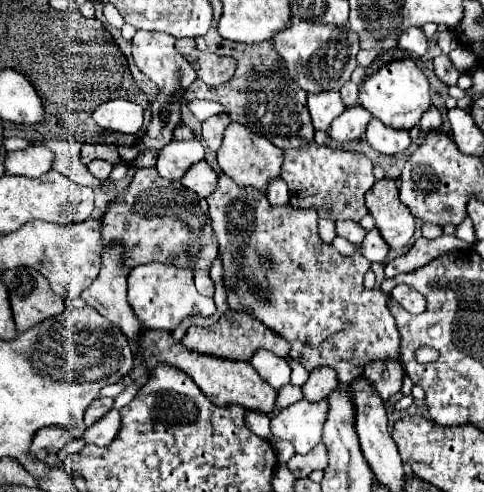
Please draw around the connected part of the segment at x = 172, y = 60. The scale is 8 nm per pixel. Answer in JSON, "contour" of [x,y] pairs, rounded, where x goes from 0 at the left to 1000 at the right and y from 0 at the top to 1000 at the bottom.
{"contour":[[[283,63],[279,75],[271,79],[271,96],[275,96],[275,120],[283,128],[283,136],[295,144],[295,152],[304,152],[329,181],[320,205],[308,209],[308,226],[312,226],[312,250],[304,254],[304,266],[295,270],[295,278],[283,283],[279,299],[287,307],[333,307],[337,295],[357,287],[357,262],[370,254],[374,246],[374,205],[382,201],[386,181],[395,177],[395,169],[407,161],[403,157],[403,140],[395,140],[395,132],[386,132],[382,116],[370,108],[370,100],[362,100],[362,75],[345,71],[345,67],[329,67],[329,63]]]}

